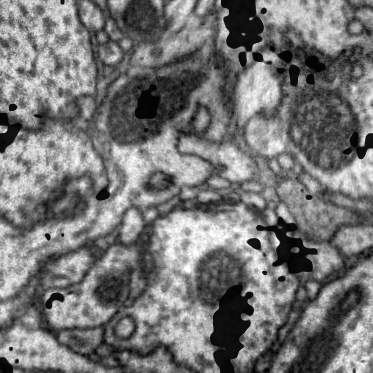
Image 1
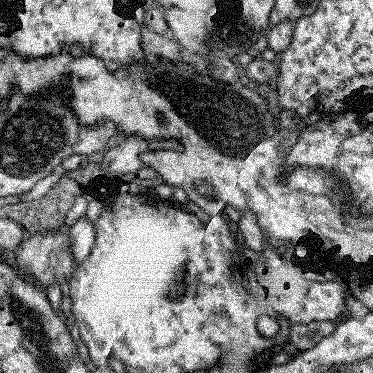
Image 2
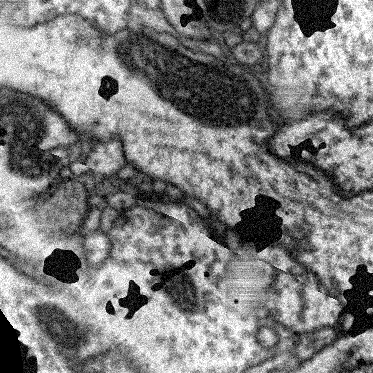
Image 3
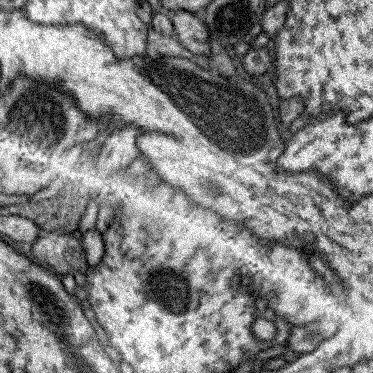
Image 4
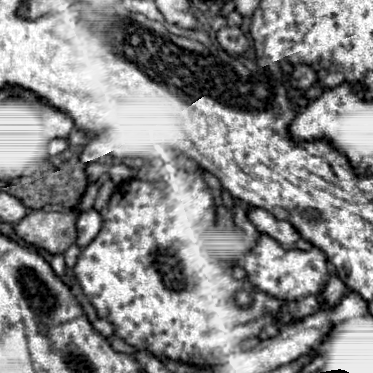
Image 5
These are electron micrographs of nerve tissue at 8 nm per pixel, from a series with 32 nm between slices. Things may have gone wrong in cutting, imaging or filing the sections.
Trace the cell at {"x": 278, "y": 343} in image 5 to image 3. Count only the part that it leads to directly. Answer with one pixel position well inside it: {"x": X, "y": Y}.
{"x": 368, "y": 344}

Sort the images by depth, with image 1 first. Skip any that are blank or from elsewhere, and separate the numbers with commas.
1, 2, 4, 3, 5

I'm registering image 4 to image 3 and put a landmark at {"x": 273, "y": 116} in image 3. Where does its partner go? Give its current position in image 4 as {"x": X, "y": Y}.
{"x": 286, "y": 131}

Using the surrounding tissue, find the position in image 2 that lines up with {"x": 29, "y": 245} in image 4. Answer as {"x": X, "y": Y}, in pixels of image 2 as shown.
{"x": 11, "y": 254}

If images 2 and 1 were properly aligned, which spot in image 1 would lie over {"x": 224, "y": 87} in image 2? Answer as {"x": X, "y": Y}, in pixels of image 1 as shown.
{"x": 142, "y": 74}

